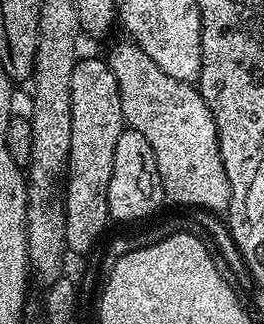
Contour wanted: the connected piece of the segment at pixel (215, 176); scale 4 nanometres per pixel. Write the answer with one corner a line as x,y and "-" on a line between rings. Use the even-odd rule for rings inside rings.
133,40
118,42
110,50
108,61
116,76
116,84
120,88
120,108
123,123
129,129
140,132
144,140
152,148
152,156
156,156
156,168
162,181
162,193
178,206
194,206
195,211
226,212
230,209
230,185
224,172
224,164
220,156
220,144
216,132
216,120
204,104
204,96
197,85
176,80
176,76
168,76
168,72
160,72
160,67

